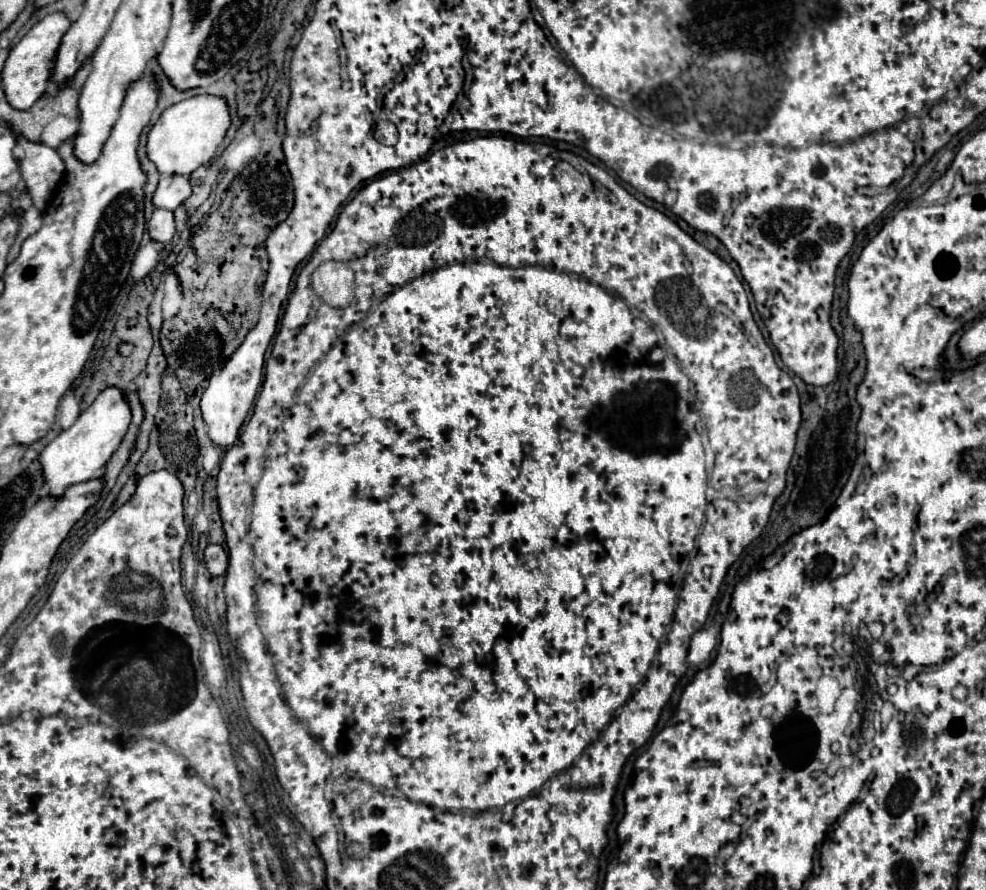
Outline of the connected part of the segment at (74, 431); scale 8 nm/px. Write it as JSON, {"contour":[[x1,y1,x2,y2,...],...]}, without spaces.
{"contour":[[106,387,94,399,94,403,80,413,76,423,64,429,40,453,40,463,44,467,44,477,50,487,50,495,62,495,68,485,100,477,104,465,120,445,120,439,126,435,130,421,132,421,132,411,124,391,118,387]]}

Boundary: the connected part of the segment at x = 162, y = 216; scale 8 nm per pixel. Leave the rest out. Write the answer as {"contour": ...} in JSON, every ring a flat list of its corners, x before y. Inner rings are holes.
{"contour":[[156,209,154,215,148,221,148,231,150,231,150,237,154,241,168,243,174,237,174,233,176,233,174,213,168,211,168,209]]}

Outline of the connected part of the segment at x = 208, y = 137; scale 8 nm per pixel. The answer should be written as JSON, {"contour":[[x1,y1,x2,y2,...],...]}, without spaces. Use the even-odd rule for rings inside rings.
{"contour":[[194,95,168,107,148,133,148,157,156,163,160,173,190,175,200,165,214,157,214,149,222,143,232,125,230,105,218,95]]}

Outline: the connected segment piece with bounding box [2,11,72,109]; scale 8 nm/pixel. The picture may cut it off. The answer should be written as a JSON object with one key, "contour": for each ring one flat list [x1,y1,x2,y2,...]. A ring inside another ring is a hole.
{"contour":[[64,11,50,13,42,21,34,23,34,27,10,49,10,55,6,59,4,73,2,73,2,89,8,95,8,103,12,103,12,107,28,109,36,103,38,97,42,97,42,93,46,91,46,85,52,79,56,53,60,49,62,37,68,31,70,23,72,21]]}

